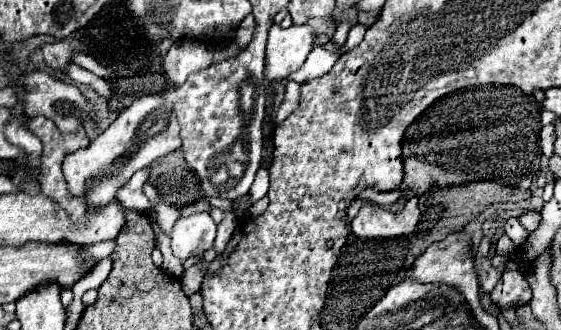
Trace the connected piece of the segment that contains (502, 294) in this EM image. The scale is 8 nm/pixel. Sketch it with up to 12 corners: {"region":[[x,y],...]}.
{"region":[[506,271],[489,297],[499,309],[531,301],[523,273]]}

